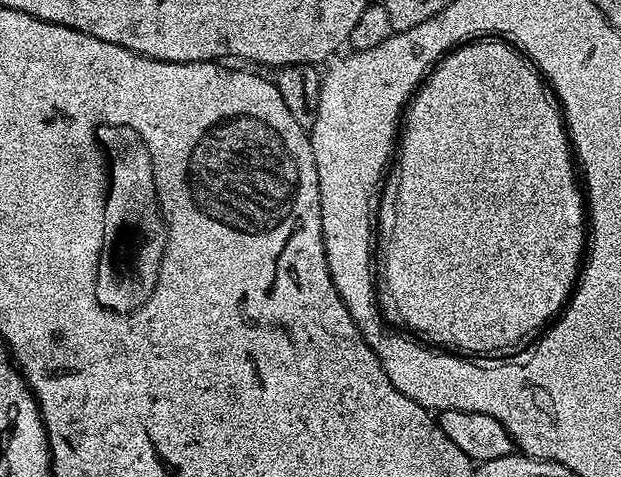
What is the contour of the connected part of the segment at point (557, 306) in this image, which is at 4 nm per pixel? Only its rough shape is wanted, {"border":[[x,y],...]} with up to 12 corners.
{"border":[[512,44],[418,85],[379,308],[509,355],[564,310],[587,205]]}

